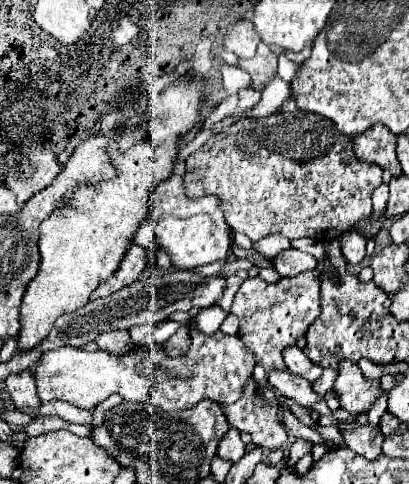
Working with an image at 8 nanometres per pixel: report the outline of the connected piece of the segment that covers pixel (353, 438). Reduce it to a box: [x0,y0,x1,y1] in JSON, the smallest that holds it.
[343,424,383,460]

